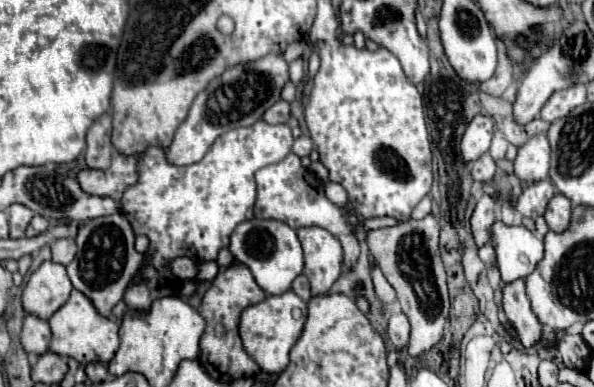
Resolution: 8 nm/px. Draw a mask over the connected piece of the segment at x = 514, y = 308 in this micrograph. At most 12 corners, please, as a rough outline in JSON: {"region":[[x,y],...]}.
{"region":[[526,286],[502,288],[502,308],[522,346],[540,342],[542,328],[530,308]]}

